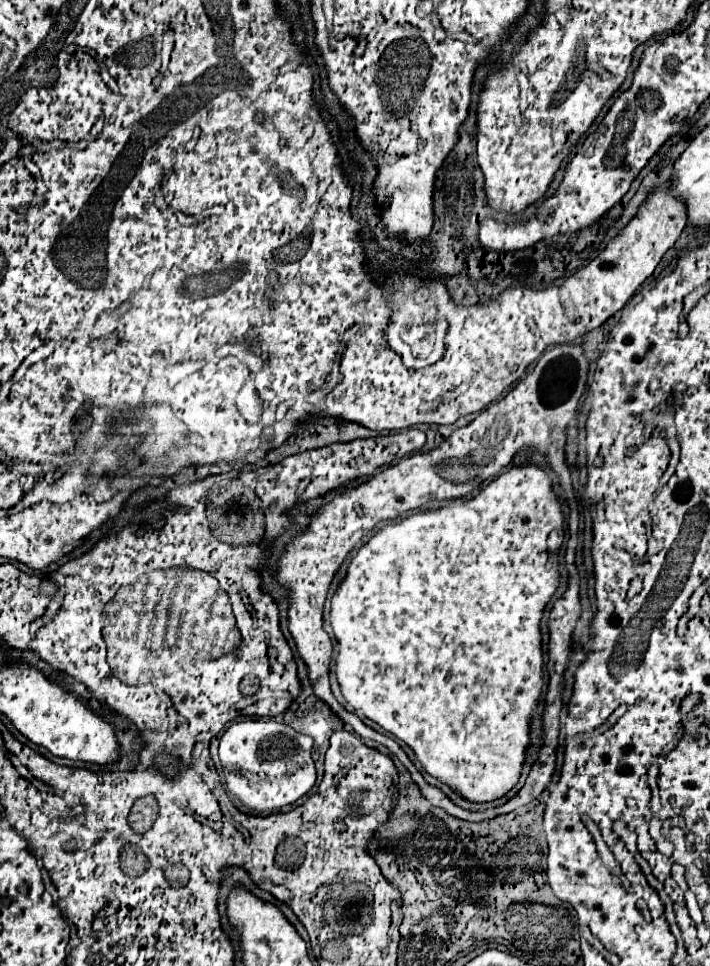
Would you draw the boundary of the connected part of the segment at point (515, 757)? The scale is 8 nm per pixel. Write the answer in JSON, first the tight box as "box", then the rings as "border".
{"box":[331,463,563,803],"border":[[[525,463],[493,479],[473,499],[467,501],[455,499],[439,509],[415,513],[399,523],[385,525],[351,559],[347,577],[343,579],[341,587],[335,591],[331,599],[331,627],[337,637],[335,663],[337,663],[337,679],[343,691],[343,706],[351,710],[350,706],[346,705],[347,701],[357,715],[369,717],[371,721],[379,723],[385,731],[391,731],[395,737],[405,741],[415,751],[417,759],[421,761],[421,765],[429,775],[451,785],[457,793],[461,793],[469,801],[485,803],[503,797],[519,779],[521,765],[525,759],[525,749],[529,745],[529,733],[527,733],[529,719],[537,705],[543,685],[539,621],[543,617],[543,607],[547,605],[559,583],[557,563],[549,559],[547,548],[558,549],[559,535],[553,529],[561,527],[563,527],[563,513],[551,491],[549,477],[531,463]]]}

